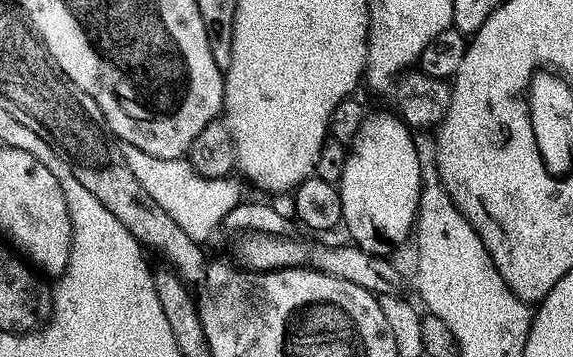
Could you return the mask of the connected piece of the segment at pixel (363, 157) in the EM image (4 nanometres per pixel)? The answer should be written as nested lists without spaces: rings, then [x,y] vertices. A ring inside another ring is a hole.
[[[391,114],[369,115],[365,119],[347,153],[344,172],[338,183],[345,230],[350,232],[350,238],[357,245],[378,255],[389,253],[392,246],[400,245],[409,234],[411,237],[417,219],[419,196],[424,185],[420,156],[414,142],[415,135],[401,117]]]

